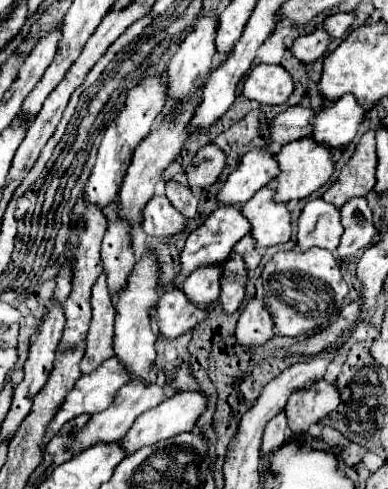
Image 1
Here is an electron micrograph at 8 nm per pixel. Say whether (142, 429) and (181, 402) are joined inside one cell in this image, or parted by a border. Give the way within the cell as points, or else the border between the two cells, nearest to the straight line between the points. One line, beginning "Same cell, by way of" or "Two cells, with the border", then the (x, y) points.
Same cell, by way of (160, 418)

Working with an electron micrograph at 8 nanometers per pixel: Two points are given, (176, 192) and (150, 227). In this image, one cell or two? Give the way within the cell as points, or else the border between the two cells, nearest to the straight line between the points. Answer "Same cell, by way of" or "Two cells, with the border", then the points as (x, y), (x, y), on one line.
Two cells, with the border (165, 195), (168, 198), (168, 201), (170, 201), (170, 203), (172, 204), (172, 207), (174, 207), (174, 209), (177, 209), (186, 218)

